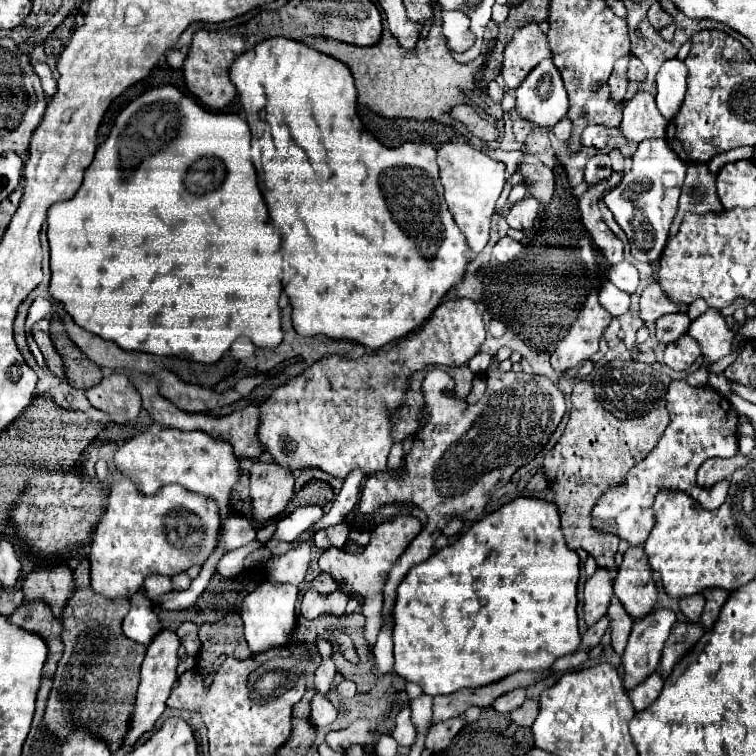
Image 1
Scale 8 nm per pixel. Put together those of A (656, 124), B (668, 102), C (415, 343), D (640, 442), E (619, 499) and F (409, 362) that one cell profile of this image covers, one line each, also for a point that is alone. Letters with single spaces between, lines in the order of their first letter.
A
B
C F
D
E

